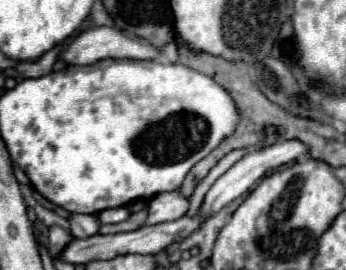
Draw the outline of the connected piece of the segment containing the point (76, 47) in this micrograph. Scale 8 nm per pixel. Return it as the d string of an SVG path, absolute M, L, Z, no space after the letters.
M91 28L83 32L61 56L67 64L93 64L105 58L133 58L133 60L157 60L161 52L137 38L125 36L115 28Z

